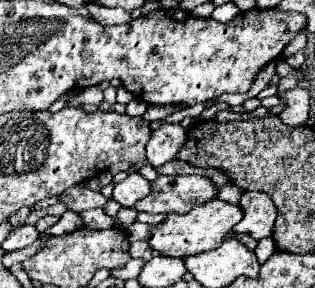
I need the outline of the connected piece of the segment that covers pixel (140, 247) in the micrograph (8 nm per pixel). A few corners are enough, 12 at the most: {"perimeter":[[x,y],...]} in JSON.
{"perimeter":[[147,239],[131,243],[129,255],[149,261],[153,249]]}

